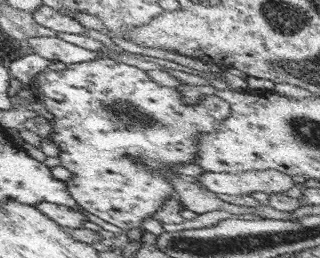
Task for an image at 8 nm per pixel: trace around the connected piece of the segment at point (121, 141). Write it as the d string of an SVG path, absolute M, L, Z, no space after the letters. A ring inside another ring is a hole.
M110 58L68 64L58 72L46 68L36 75L33 86L42 95L44 109L53 116L49 122L50 140L60 149L57 155L59 165L72 174L63 182L65 188L80 208L124 232L139 228L144 218L152 216L165 198L175 197L168 178L163 177L166 173L171 177L173 173L165 170L164 164L193 163L197 134L215 133L219 122L226 120L229 114L228 103L222 102L220 97L218 100L214 98L210 104L184 104L174 88L155 84L146 72ZM128 154L142 160L144 165L126 159L124 155ZM150 168L162 170L163 175L154 173Z

